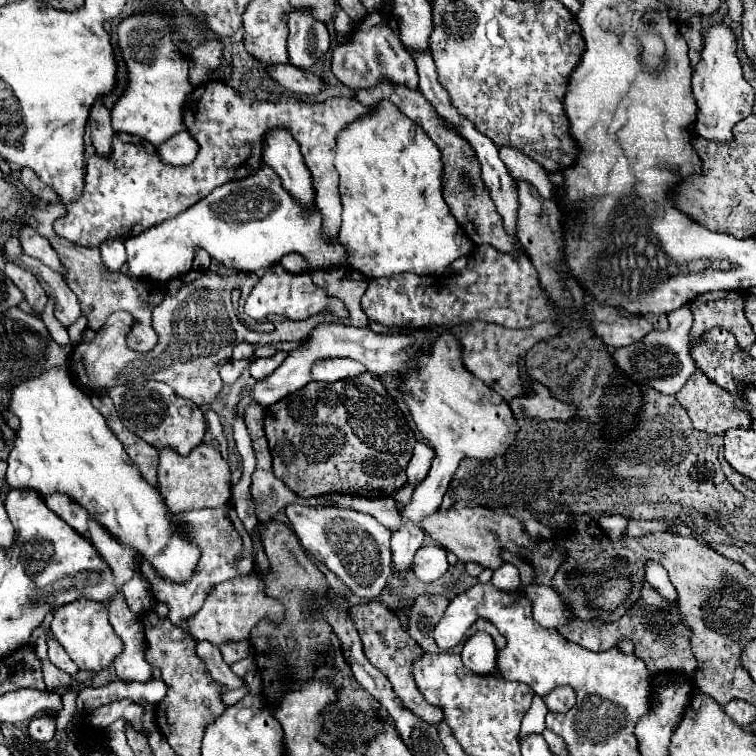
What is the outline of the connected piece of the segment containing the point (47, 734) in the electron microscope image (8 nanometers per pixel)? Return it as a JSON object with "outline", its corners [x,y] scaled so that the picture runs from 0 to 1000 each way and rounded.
{"outline":[[[53,946],[53,948],[45,948],[40,954],[40,962],[37,962],[37,970],[42,978],[50,978],[50,980],[66,980],[74,970],[74,954],[69,946]]]}

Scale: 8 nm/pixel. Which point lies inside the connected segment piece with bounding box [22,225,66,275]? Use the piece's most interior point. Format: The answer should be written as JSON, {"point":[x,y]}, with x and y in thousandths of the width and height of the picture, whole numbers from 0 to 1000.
{"point":[42,321]}

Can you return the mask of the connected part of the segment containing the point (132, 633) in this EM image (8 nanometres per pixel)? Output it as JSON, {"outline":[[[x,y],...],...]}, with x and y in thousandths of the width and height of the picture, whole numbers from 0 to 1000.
{"outline":[[[161,787],[143,798],[146,827],[151,837],[161,845],[164,858],[156,872],[151,872],[153,896],[164,903],[196,903],[201,898],[201,882],[193,877],[193,848],[188,840],[188,827],[183,827],[183,816],[167,803]]]}

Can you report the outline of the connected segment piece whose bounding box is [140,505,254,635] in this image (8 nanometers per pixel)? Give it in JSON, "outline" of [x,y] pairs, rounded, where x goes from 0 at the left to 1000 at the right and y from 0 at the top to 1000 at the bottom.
{"outline":[[[280,671],[280,673],[267,673],[267,676],[249,676],[249,679],[235,679],[230,681],[233,687],[233,697],[235,705],[251,716],[251,718],[262,718],[265,726],[265,739],[262,739],[262,750],[257,753],[254,766],[249,766],[246,771],[225,771],[217,766],[209,766],[204,761],[204,750],[198,750],[198,745],[188,745],[185,758],[188,763],[198,771],[201,776],[201,787],[209,798],[217,798],[222,803],[222,819],[246,835],[246,840],[251,840],[246,824],[251,821],[251,813],[259,813],[267,806],[267,798],[275,790],[275,782],[280,782],[280,776],[286,776],[294,769],[310,766],[310,763],[320,763],[320,761],[331,761],[336,755],[336,726],[333,726],[333,713],[325,708],[325,702],[315,702],[312,692],[304,684],[307,671]]]}

